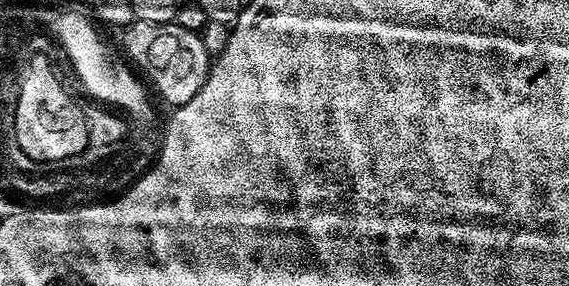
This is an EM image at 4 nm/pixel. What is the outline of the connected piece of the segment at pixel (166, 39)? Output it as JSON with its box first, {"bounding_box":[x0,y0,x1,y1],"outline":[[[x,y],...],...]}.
{"bounding_box":[122,19,212,107],"outline":[[[137,19],[125,26],[123,33],[126,34],[122,37],[122,45],[126,48],[127,55],[142,68],[141,76],[151,86],[154,84],[158,88],[159,95],[170,107],[186,105],[188,99],[192,99],[196,91],[204,87],[210,74],[212,58],[199,34],[188,31],[173,21],[152,23]]]}

